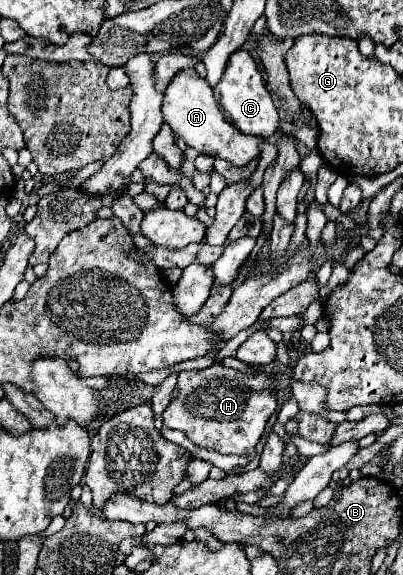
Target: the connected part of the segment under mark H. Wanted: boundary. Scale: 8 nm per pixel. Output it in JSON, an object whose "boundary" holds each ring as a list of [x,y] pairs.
{"boundary":[[[214,364],[204,370],[180,372],[178,386],[180,396],[172,400],[162,412],[164,426],[182,430],[196,446],[204,446],[220,454],[254,458],[256,444],[264,434],[266,422],[276,412],[276,380],[272,380],[266,372],[252,376],[222,364]]]}

